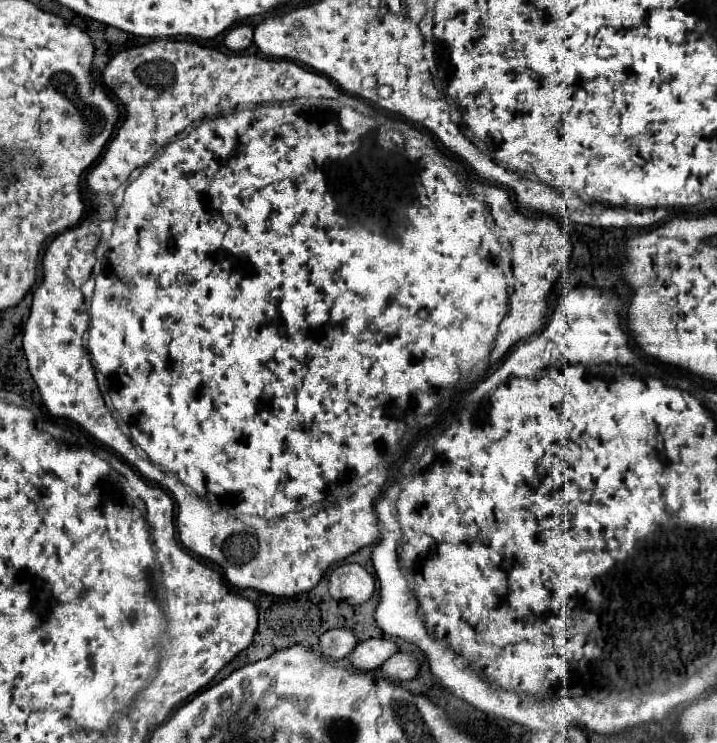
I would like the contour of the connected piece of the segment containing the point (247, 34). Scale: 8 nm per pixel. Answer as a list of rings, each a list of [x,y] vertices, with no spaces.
[[[247,23],[235,25],[225,35],[225,45],[231,51],[243,51],[243,49],[247,49],[251,45],[251,41],[253,41],[253,27],[247,25]]]

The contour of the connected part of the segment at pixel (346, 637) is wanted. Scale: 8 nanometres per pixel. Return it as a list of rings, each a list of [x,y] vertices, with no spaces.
[[[331,629],[321,635],[321,649],[331,659],[347,657],[357,645],[357,637],[351,629]]]

